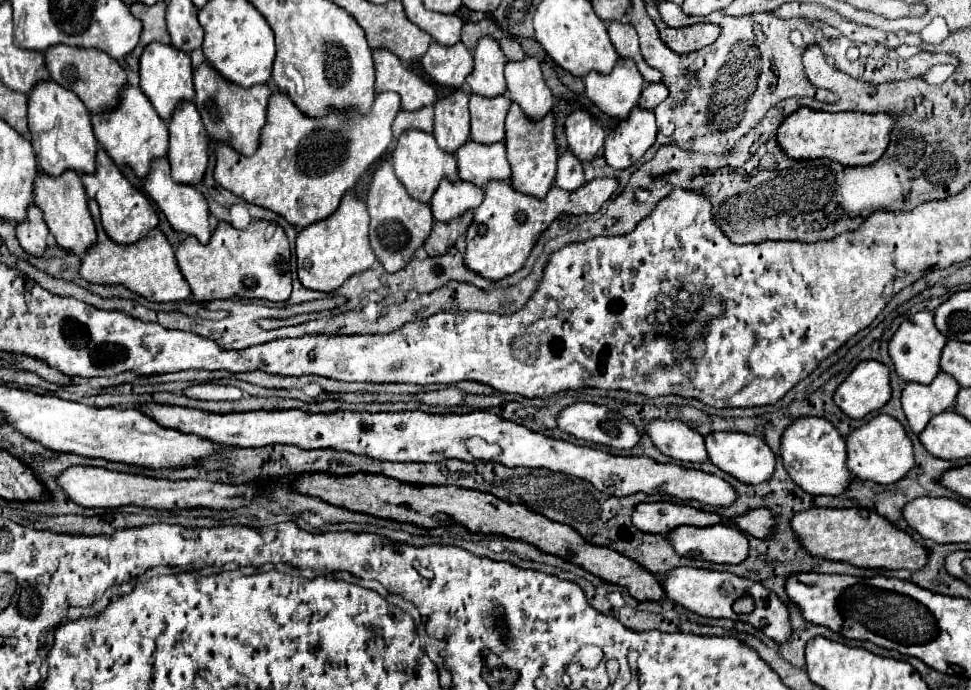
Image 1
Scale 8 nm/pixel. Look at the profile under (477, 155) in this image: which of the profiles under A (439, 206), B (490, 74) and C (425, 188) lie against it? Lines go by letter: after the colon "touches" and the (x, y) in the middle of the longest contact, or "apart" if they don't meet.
A: touches (471, 183)
B: apart
C: touches (456, 166)

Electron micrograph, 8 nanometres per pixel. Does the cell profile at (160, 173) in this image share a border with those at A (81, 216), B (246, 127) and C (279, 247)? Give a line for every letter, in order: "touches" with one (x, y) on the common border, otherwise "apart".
A: apart
B: apart
C: touches (199, 241)

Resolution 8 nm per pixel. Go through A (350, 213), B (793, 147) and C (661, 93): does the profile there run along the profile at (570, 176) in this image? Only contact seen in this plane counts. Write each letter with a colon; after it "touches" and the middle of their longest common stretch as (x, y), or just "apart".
A: apart
B: apart
C: apart

